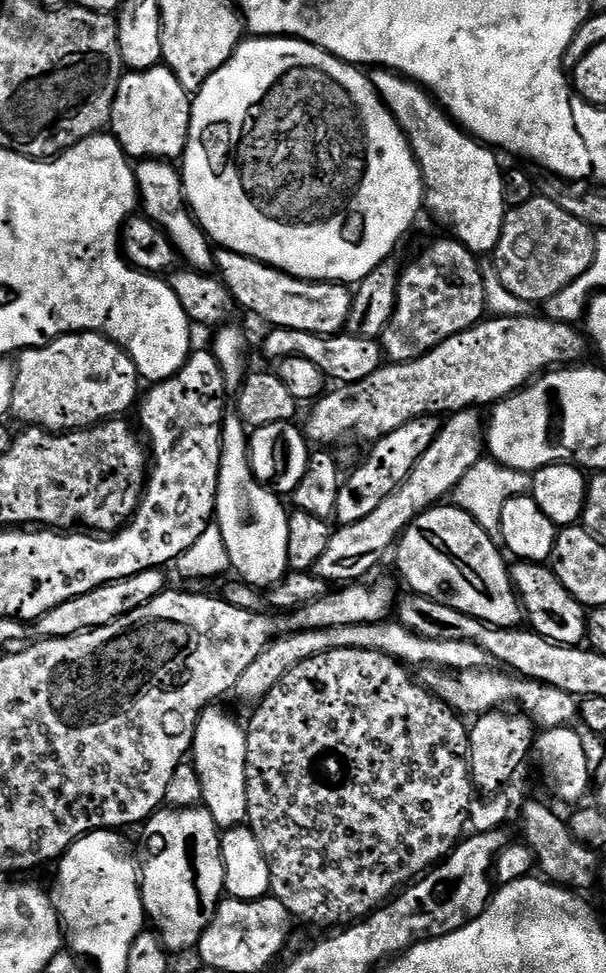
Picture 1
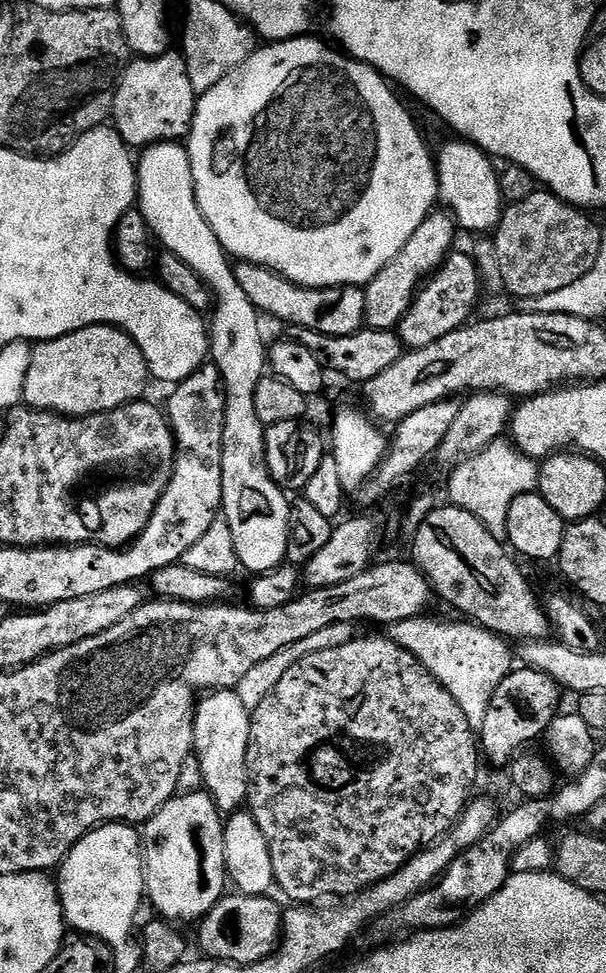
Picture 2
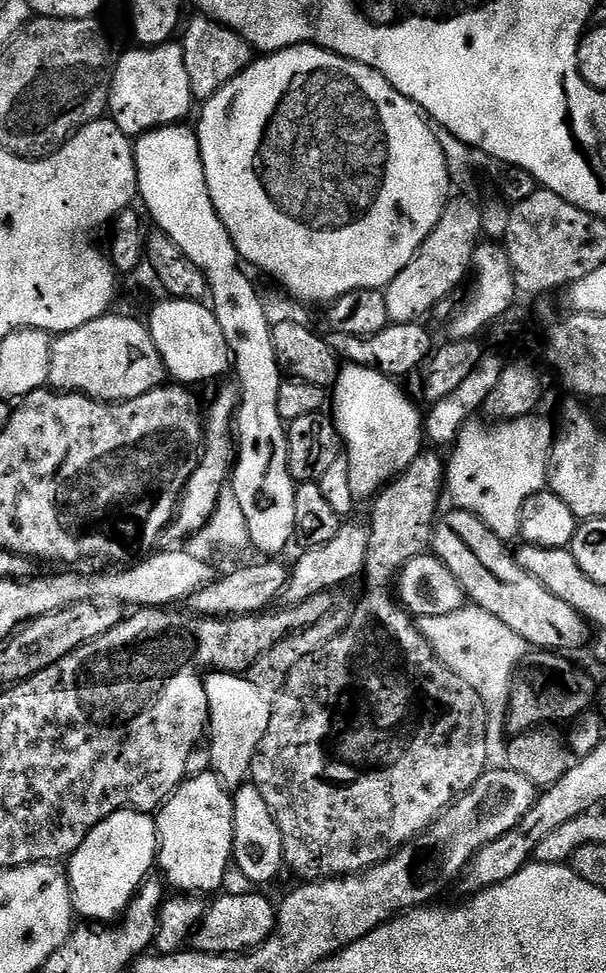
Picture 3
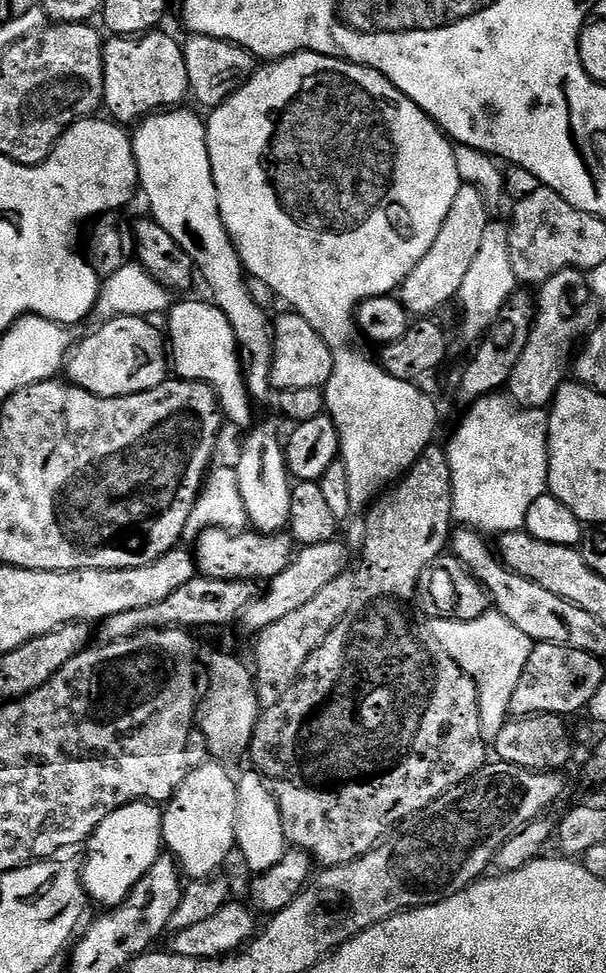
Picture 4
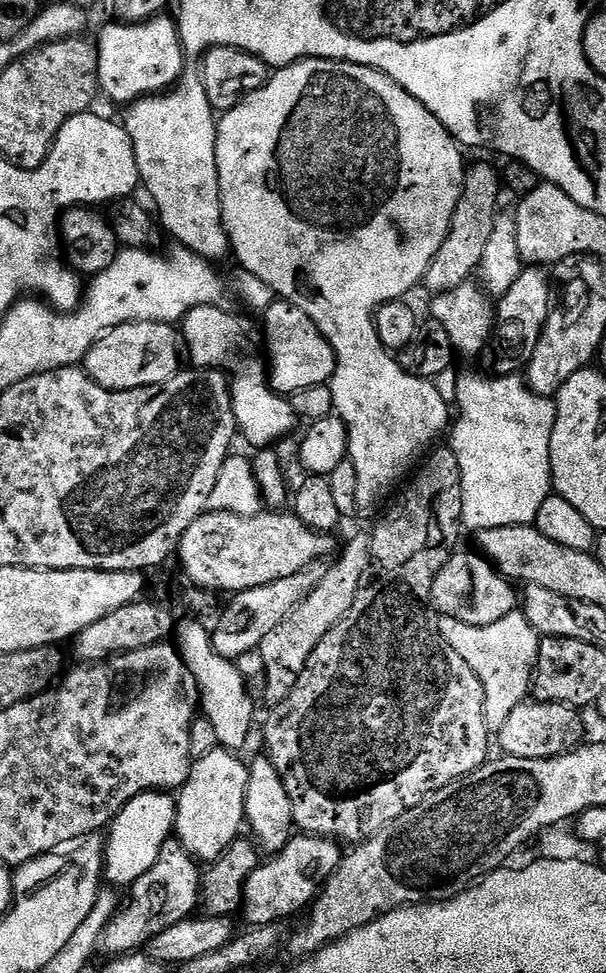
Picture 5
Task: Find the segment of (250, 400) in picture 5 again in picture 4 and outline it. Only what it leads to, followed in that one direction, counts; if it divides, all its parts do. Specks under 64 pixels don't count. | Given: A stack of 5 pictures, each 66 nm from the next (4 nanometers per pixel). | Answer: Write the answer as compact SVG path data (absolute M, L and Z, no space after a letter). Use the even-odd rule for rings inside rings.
M184 300L181 304L171 305L166 319L168 319L166 336L170 341L170 364L175 375L182 380L201 380L204 384L212 385L216 389L216 395L220 397L220 406L225 417L231 423L233 420L240 428L251 429L254 424L252 421L254 401L248 390L245 373L242 371L242 349L236 342L236 335L226 314L222 314L222 310L211 302L203 304L200 300Z

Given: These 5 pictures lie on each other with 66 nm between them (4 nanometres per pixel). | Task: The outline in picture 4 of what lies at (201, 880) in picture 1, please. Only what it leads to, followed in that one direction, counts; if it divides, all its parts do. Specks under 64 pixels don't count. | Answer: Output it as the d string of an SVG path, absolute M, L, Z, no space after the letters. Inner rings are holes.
M205 762L185 771L179 790L167 801L162 812L167 851L176 857L187 875L189 872L189 877L198 880L217 875L236 848L238 780L224 768L227 767L220 762Z

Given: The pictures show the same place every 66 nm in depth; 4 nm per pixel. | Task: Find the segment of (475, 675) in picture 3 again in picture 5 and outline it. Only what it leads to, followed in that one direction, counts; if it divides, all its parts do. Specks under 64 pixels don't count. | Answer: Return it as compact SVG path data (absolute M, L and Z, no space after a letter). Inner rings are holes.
M520 610L484 627L470 626L449 616L441 617L439 623L444 640L478 674L484 688L487 724L491 731L498 732L515 706L522 704L531 691L542 639L540 634L530 626L529 620Z

